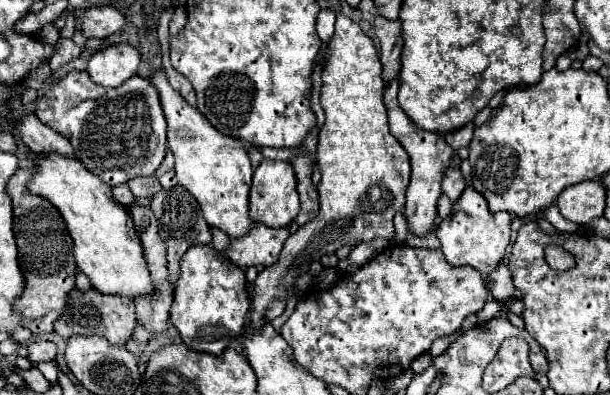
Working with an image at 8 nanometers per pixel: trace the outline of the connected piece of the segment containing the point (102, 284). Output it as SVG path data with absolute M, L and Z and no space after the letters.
M37 156L35 166L39 166L39 172L29 182L29 192L47 198L59 208L75 244L73 254L77 266L91 280L91 286L107 296L127 296L129 300L153 298L155 284L143 256L139 234L135 232L129 210L111 198L111 186L87 172L81 162L65 156Z

